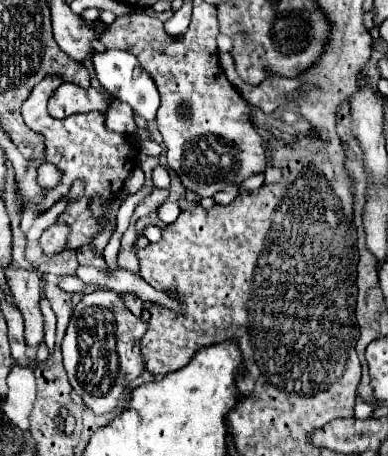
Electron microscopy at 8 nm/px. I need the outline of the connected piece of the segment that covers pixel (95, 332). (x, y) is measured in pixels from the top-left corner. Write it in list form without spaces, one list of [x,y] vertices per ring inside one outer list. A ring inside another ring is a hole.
[[[97,289],[83,295],[83,299],[77,303],[61,343],[63,365],[71,387],[95,415],[115,411],[125,387],[145,371],[141,339],[147,327],[149,325],[143,317],[135,317],[125,307],[123,295],[117,291]]]

